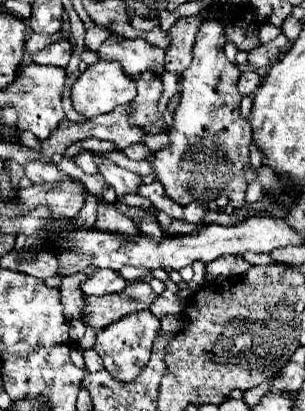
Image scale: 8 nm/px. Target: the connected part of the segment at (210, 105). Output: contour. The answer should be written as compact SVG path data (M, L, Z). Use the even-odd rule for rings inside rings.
M209 18L197 32L193 62L183 72L181 102L169 130L171 146L157 150L153 156L157 180L165 186L167 196L181 206L191 202L209 204L219 196L229 196L229 202L235 208L243 208L247 204L247 182L241 172L249 164L249 144L253 140L253 132L251 124L239 116L241 94L237 90L237 80L241 72L225 58L223 46L223 24Z

